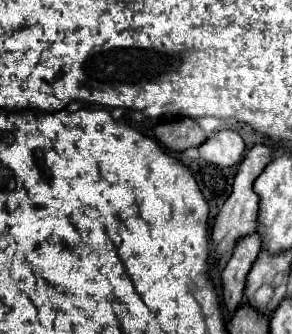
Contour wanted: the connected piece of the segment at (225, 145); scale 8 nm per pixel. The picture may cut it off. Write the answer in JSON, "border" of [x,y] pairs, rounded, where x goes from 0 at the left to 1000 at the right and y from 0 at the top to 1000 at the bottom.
{"border":[[[760,389],[760,395],[733,395],[678,449],[705,485],[774,503],[829,485],[842,431],[815,395]]]}

